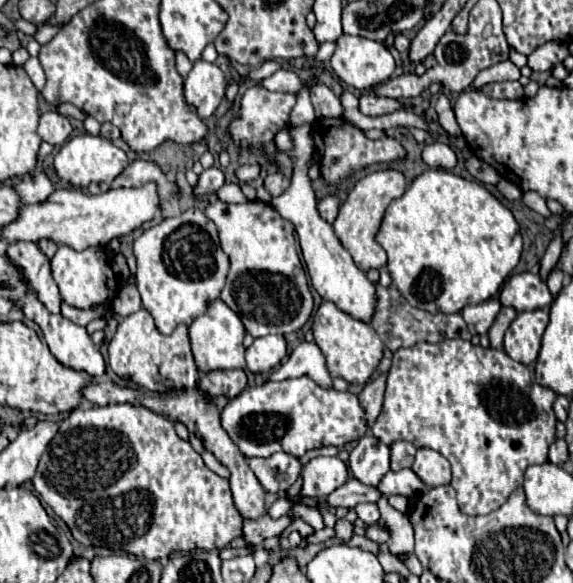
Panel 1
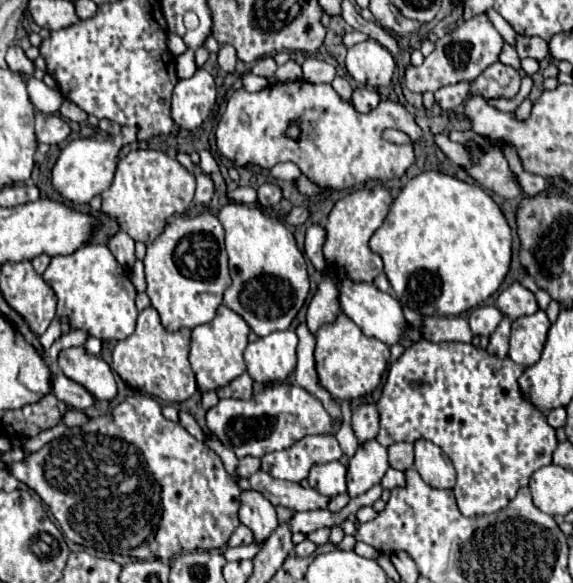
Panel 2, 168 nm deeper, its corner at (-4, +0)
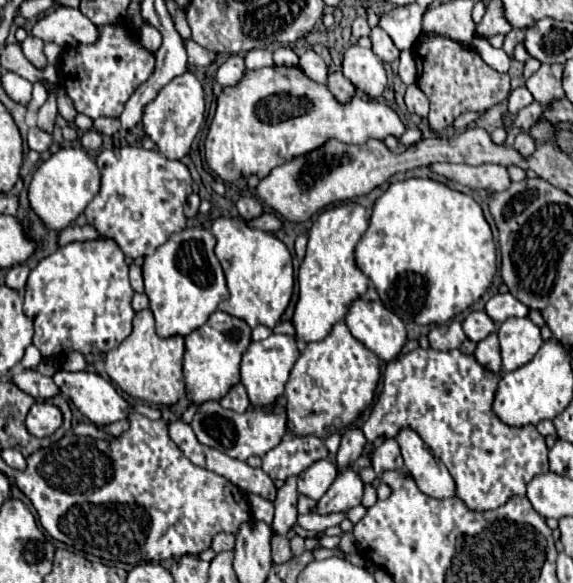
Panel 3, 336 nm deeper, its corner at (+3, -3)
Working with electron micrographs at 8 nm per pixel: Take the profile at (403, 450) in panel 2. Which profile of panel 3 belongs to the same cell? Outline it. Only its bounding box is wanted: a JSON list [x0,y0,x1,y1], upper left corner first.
[371,438,403,476]

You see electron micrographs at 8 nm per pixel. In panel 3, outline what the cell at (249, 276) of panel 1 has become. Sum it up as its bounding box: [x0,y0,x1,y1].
[211,218,293,328]

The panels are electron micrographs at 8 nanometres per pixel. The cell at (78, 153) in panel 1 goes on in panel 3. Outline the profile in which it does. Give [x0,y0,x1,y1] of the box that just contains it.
[29,148,101,230]

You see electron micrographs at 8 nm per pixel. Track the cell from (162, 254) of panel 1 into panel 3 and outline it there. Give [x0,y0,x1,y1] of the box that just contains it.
[145,226,229,338]

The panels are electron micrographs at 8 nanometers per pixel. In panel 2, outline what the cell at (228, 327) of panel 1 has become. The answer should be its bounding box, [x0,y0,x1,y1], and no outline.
[190,305,250,391]

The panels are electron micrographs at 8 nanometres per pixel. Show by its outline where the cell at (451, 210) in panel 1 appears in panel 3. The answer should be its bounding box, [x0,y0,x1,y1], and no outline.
[355,180,495,324]

